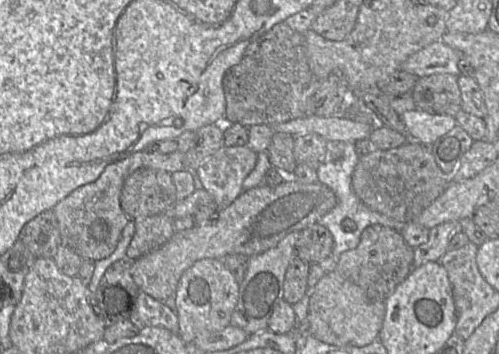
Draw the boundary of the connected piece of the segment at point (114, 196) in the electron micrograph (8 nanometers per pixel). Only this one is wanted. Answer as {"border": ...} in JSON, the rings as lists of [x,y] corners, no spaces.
{"border":[[[140,151],[106,166],[97,180],[75,189],[52,208],[59,224],[61,244],[74,250],[83,259],[99,261],[109,257],[115,251],[124,227],[131,220],[120,204],[122,186],[131,173],[141,168],[163,170],[170,174],[175,173],[185,169],[184,154],[180,151],[175,151],[169,154]]]}

